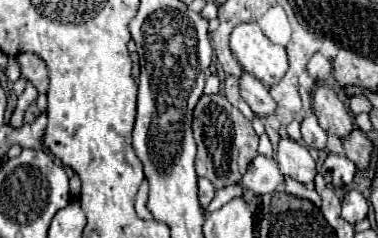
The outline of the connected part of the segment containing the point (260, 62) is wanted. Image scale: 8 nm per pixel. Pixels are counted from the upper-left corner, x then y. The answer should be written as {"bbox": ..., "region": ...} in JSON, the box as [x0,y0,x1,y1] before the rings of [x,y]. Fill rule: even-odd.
{"bbox":[231,22,289,86],"region":[[[243,22],[233,30],[231,50],[239,64],[265,86],[277,84],[289,68],[285,48],[273,44],[257,22]]]}

